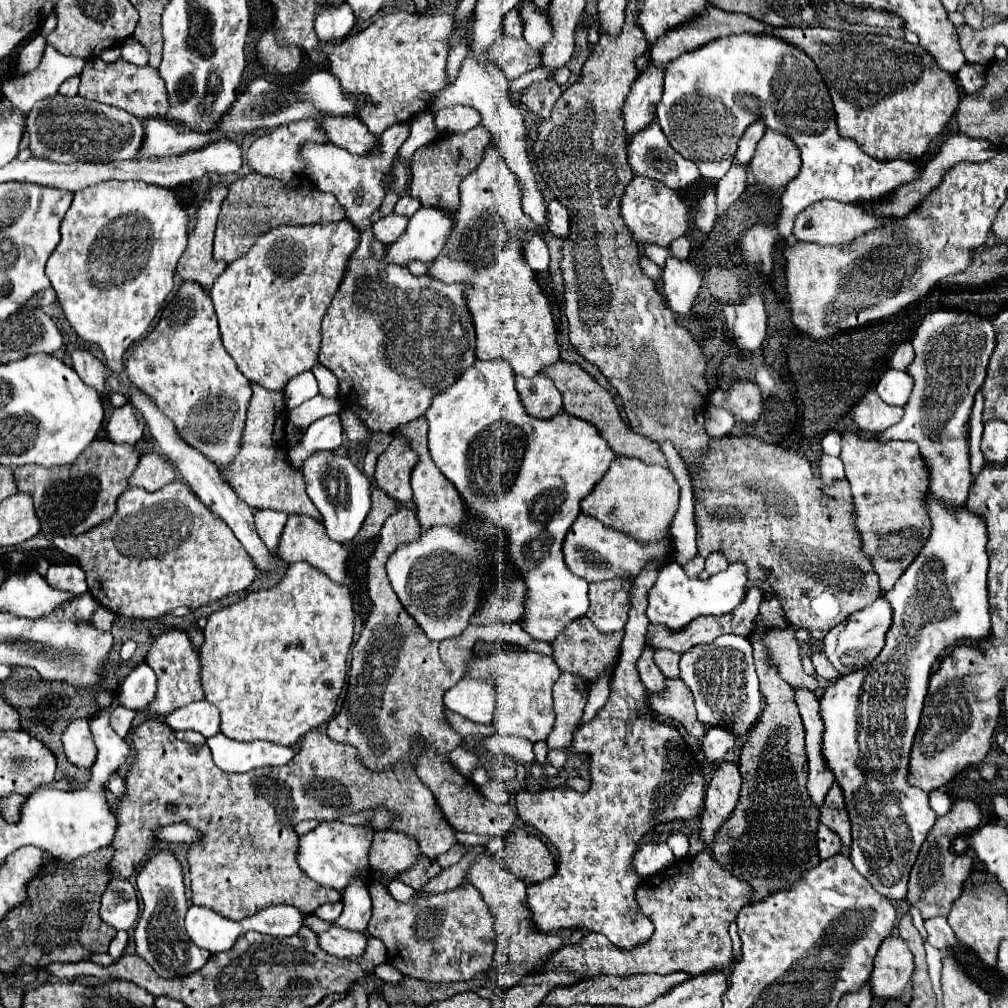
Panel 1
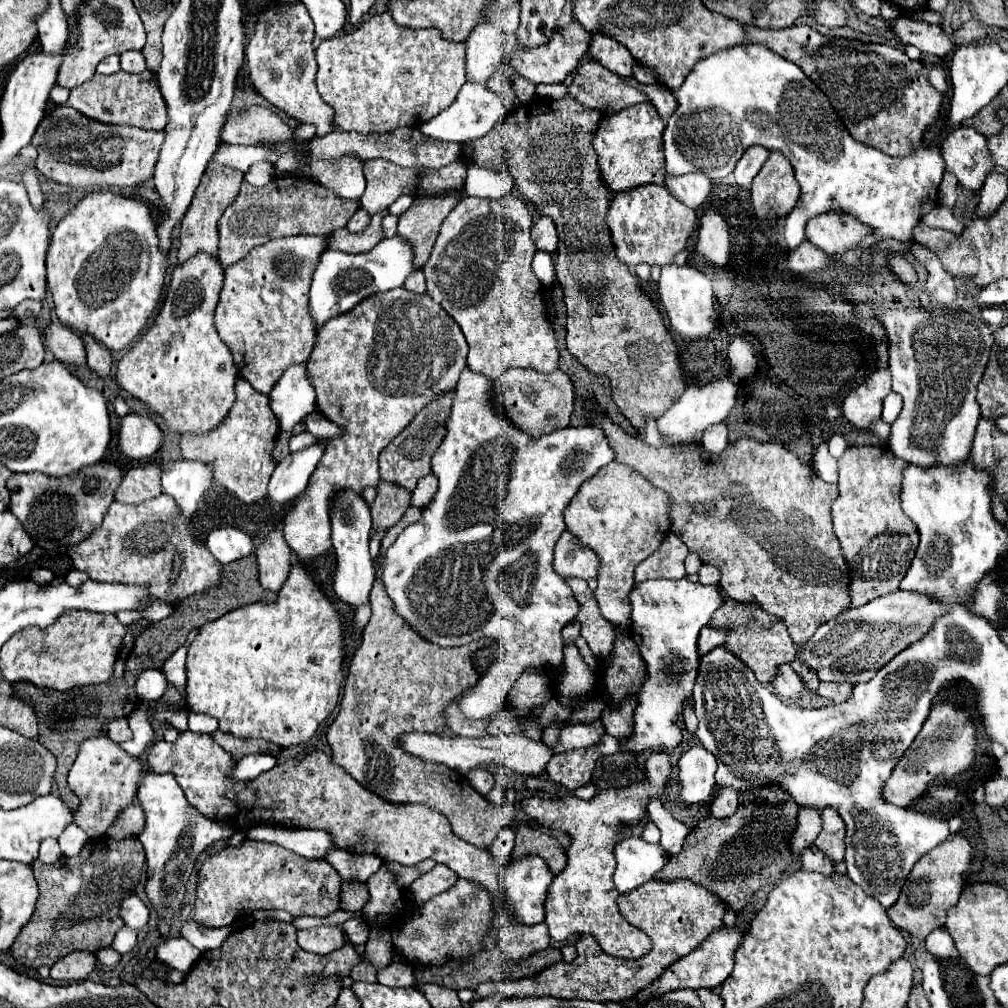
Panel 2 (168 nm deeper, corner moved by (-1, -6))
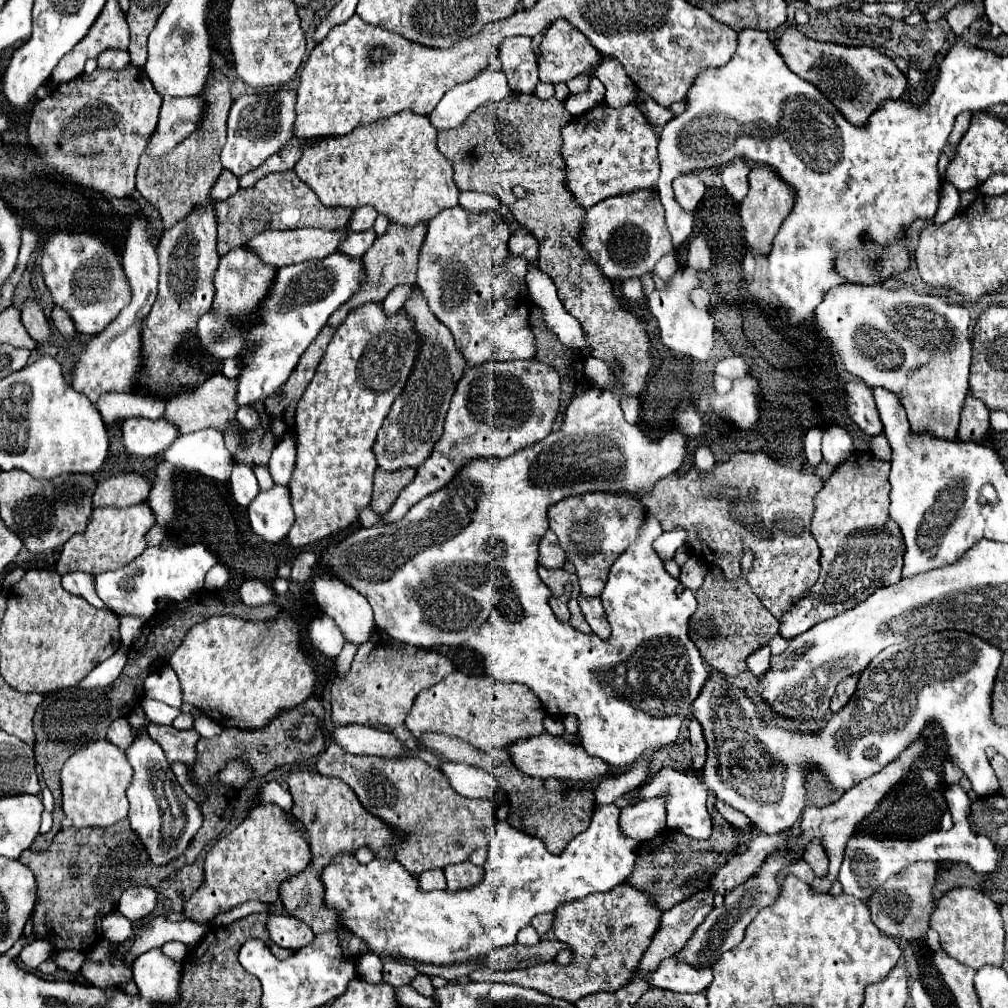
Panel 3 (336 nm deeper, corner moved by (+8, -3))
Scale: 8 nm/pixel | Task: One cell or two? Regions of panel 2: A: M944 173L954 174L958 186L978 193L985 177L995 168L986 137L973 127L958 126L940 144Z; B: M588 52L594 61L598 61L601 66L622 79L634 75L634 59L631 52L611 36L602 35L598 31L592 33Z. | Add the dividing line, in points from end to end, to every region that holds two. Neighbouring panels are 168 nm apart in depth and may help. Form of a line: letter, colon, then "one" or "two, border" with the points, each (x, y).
A: one
B: one

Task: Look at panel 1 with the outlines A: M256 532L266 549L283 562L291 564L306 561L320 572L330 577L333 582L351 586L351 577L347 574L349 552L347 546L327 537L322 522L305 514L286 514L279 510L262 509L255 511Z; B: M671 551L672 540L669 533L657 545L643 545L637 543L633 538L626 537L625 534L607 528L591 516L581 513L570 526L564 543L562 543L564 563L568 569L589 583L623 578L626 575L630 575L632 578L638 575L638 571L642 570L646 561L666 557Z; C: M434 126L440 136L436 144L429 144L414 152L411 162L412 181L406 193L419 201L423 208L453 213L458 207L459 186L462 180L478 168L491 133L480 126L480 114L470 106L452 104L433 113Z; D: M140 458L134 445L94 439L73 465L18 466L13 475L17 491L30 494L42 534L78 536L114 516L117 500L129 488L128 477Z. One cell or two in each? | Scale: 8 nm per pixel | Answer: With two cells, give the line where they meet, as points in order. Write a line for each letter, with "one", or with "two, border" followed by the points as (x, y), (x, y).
A: two, border (289, 514), (283, 526), (275, 555)
B: one
C: two, border (479, 126), (471, 127), (462, 133), (442, 133), (440, 135)
D: one

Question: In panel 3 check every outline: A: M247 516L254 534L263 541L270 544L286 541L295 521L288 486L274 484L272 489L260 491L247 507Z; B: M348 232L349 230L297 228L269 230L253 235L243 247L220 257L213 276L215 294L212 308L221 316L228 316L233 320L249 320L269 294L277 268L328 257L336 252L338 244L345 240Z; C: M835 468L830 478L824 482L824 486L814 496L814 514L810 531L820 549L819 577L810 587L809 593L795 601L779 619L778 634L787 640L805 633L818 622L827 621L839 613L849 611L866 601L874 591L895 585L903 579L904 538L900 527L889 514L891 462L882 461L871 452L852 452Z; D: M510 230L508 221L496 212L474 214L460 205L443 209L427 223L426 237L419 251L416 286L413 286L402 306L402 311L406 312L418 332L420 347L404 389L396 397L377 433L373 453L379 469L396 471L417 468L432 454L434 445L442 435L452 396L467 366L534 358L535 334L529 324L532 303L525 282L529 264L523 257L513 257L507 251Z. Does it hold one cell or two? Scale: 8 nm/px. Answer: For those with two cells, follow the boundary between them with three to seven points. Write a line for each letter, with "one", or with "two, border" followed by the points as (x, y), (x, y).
A: one
B: two, border (243, 246), (246, 246), (260, 260), (276, 268)
C: one
D: two, border (416, 286), (420, 289), (429, 310), (451, 333), (454, 343), (467, 365)

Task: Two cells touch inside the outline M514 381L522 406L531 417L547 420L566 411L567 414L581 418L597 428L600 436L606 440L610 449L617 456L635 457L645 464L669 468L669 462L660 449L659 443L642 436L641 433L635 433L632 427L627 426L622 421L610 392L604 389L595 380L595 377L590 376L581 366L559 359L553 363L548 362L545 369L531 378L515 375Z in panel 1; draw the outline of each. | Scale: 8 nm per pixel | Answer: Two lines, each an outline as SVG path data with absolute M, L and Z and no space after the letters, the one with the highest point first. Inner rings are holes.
M559 359L553 363L548 362L545 369L539 373L551 378L558 389L560 389L563 397L563 411L571 414L571 416L575 416L575 418L581 418L597 428L600 436L606 440L614 454L617 454L617 456L635 457L642 460L645 464L669 468L669 462L667 462L665 454L660 449L659 443L653 442L646 438L646 436L642 436L641 433L635 433L632 427L627 426L622 421L622 417L620 417L610 392L604 389L595 380L595 377L590 376L581 366Z
M543 374L531 378L515 375L515 388L522 406L534 418L547 420L563 412L563 397L554 381Z

